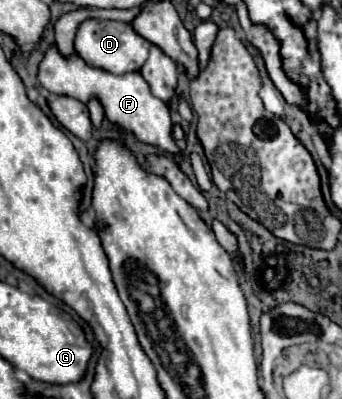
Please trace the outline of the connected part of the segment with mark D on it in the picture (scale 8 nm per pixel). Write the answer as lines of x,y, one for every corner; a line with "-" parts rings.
88,19
78,27
76,39
76,53
84,59
86,65
104,69
108,73
130,73
130,71
140,71
140,67
148,59
148,49
150,41
140,37
128,23
122,21
102,21
102,19

